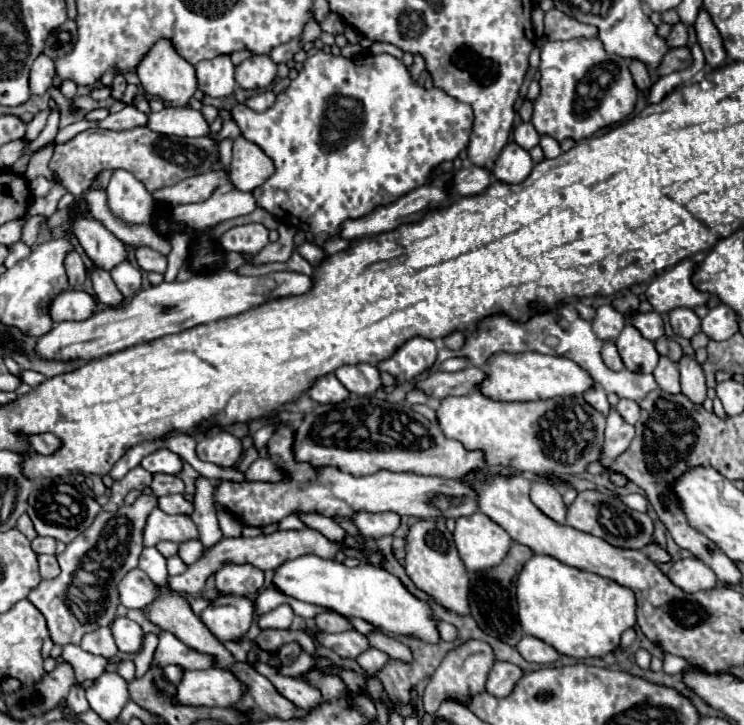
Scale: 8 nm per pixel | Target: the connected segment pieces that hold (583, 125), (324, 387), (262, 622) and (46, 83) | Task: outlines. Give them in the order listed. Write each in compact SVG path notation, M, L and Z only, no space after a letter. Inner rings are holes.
M575 38L567 42L547 42L541 50L541 92L533 100L533 126L541 136L551 136L557 142L571 138L575 142L591 138L595 132L625 120L637 104L637 86L629 74L629 62L621 56L607 54L599 38Z
M327 374L327 376L321 376L317 378L309 390L305 390L305 394L319 402L319 404L329 404L329 402L341 402L347 398L347 390L343 388L343 384L335 378L335 374Z
M279 606L259 618L259 628L289 628L293 622L291 606Z
M45 54L37 56L37 60L31 66L31 78L29 78L31 92L45 94L53 84L53 78L55 78L55 60Z

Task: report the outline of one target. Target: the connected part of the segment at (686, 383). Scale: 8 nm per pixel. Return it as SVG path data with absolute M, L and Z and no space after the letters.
M683 354L681 360L679 360L679 372L681 372L681 392L695 404L701 404L705 400L705 392L707 392L707 386L705 386L705 372L701 368L701 364Z

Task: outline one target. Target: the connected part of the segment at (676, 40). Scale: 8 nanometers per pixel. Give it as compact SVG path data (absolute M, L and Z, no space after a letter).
M679 22L679 24L675 24L675 26L673 26L671 36L667 38L667 44L669 44L671 48L687 46L687 38L689 38L689 34L687 34L687 26L685 26L683 22Z

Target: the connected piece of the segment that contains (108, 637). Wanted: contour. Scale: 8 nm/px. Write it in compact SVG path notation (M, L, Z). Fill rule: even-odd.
M99 628L99 630L95 630L95 632L85 634L79 646L81 646L85 652L99 654L99 656L103 656L103 658L111 658L111 656L117 654L117 644L115 644L115 638L113 638L111 628Z

